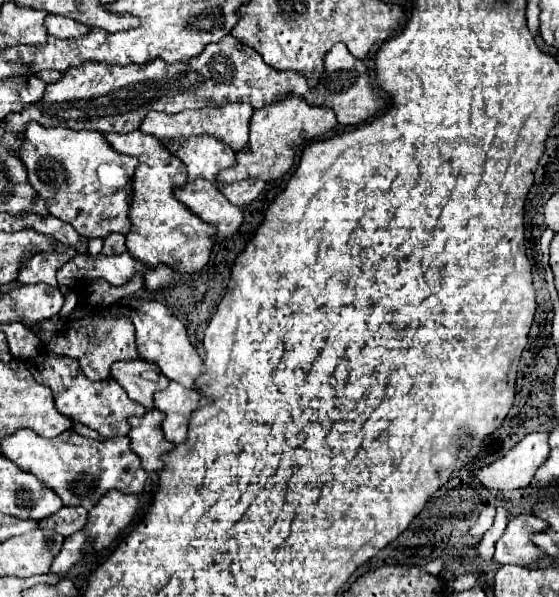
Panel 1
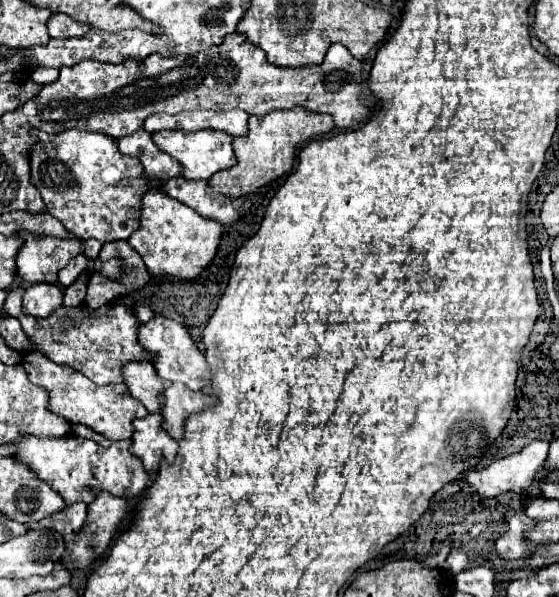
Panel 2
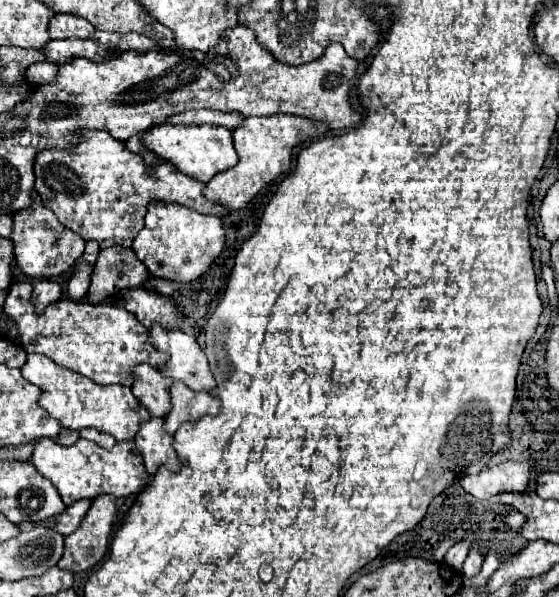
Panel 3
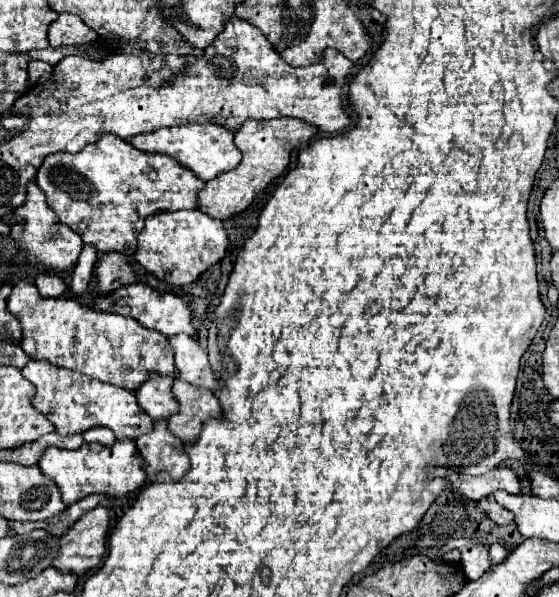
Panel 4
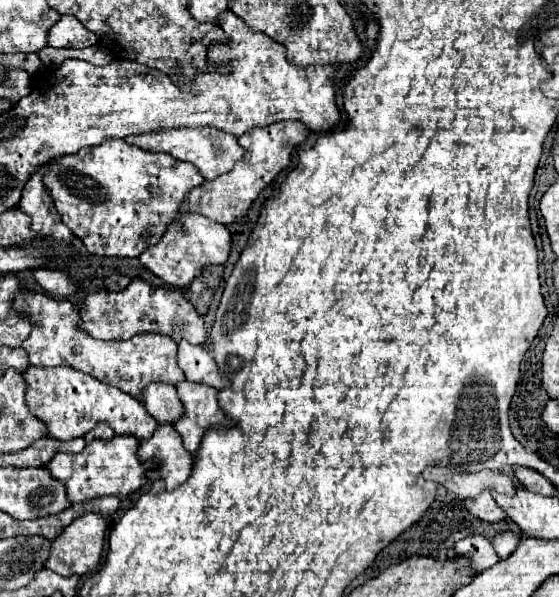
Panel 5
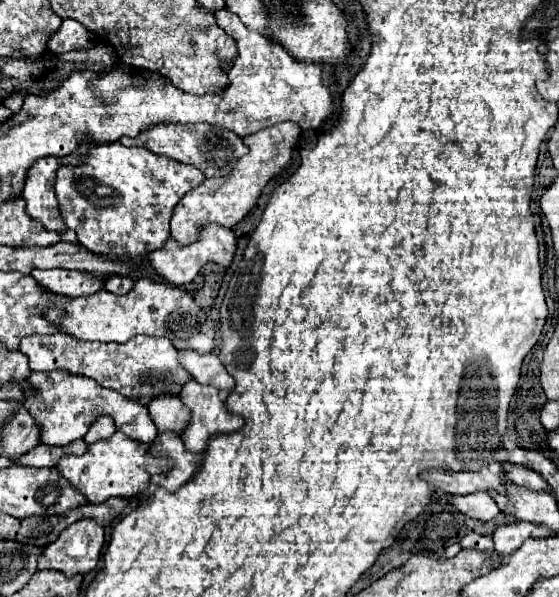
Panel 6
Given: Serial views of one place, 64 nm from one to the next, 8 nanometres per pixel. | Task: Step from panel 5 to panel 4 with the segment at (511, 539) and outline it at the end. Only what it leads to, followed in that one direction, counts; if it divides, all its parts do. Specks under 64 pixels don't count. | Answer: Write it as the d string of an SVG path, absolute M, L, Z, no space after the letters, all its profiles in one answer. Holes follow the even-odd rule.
M496 542L496 544L490 546L490 564L492 566L500 564L506 556L508 556L508 550L504 548L504 542Z

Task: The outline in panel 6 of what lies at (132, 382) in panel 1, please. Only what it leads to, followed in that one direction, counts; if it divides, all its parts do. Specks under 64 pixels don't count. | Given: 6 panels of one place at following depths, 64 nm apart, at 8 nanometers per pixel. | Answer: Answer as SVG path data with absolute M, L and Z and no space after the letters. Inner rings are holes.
M162 392L162 394L154 396L148 404L148 412L150 412L158 432L172 430L172 432L180 434L180 428L184 428L184 424L188 424L188 418L190 418L190 412L182 404L182 400L170 392Z

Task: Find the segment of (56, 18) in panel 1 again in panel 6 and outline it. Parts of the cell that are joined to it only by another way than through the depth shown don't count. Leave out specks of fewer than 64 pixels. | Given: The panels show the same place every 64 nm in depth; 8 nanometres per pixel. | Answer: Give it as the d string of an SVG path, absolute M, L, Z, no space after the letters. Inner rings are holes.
M64 18L58 32L48 40L50 52L70 52L70 50L88 50L96 44L96 34L86 30L80 22Z

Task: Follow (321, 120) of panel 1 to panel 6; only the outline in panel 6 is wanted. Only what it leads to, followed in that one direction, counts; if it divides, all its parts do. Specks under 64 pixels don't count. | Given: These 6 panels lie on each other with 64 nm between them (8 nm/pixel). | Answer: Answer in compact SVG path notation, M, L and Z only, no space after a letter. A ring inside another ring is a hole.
M280 122L280 124L274 124L266 130L262 130L262 132L254 132L250 136L244 136L242 140L250 148L250 152L236 162L234 170L226 176L220 176L220 178L206 178L200 186L186 192L186 196L178 202L176 212L172 216L174 240L178 240L180 244L188 244L188 242L196 240L198 228L206 222L224 224L228 228L236 226L250 212L250 208L256 204L262 188L280 170L286 168L286 164L290 162L292 148L296 146L300 134L302 134L302 128L298 124Z

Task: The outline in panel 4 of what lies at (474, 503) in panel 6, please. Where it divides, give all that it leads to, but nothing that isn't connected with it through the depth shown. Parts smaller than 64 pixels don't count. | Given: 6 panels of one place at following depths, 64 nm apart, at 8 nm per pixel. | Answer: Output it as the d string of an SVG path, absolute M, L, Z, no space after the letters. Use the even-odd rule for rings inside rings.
M494 498L480 500L480 508L486 510L488 518L492 518L496 524L510 524L510 522L514 522L514 514L510 510L504 510L502 506L498 506Z

